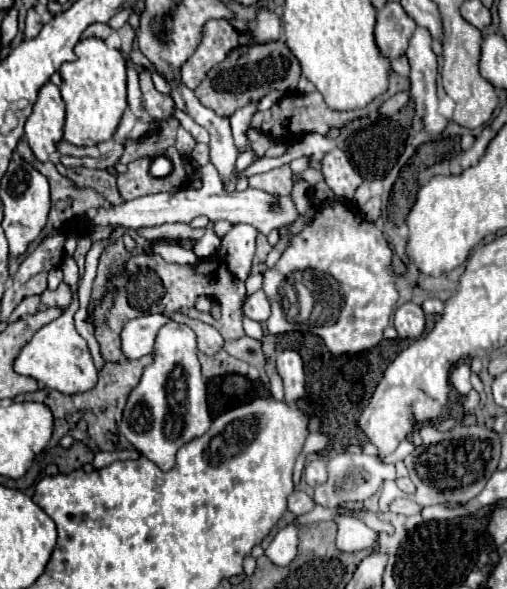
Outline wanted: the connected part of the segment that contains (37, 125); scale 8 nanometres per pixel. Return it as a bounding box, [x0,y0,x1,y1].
[26,83,64,161]

